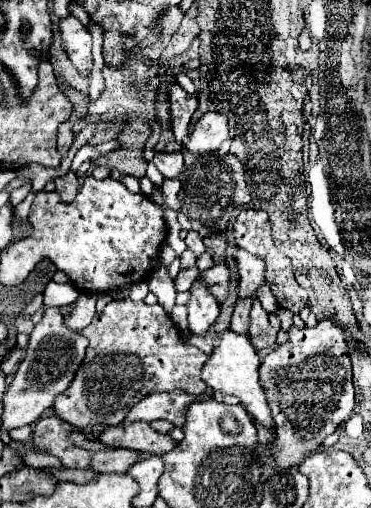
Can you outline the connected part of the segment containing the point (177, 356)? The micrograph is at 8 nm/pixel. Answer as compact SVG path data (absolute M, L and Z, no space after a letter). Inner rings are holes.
M112 301L106 305L102 315L96 315L94 321L82 329L82 335L90 339L86 359L82 367L78 369L78 375L74 377L74 383L58 395L54 401L54 411L68 421L70 425L84 429L92 425L120 425L124 423L130 407L150 393L164 393L164 391L190 391L194 395L200 395L206 391L202 383L202 367L208 359L206 353L198 351L194 345L184 343L180 337L178 327L170 319L170 315L160 305L146 305L144 301Z

